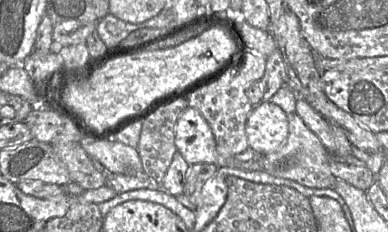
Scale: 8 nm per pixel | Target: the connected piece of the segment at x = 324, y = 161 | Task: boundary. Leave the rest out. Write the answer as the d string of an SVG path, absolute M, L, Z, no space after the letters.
M295 113L287 116L289 121L288 139L280 150L259 156L262 161L262 170L274 177L289 179L310 188L333 188L336 177L330 169L331 153L305 125L300 116Z

